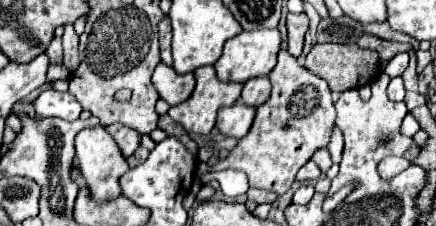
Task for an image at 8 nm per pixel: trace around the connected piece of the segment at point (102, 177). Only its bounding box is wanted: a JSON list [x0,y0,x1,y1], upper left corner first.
[76,125,128,201]

